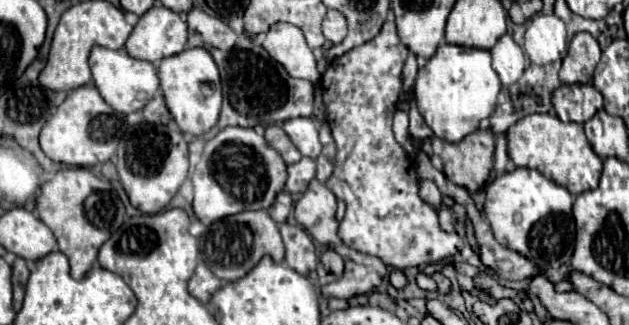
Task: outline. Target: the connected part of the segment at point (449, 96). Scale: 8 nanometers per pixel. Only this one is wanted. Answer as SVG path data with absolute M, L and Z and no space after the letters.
M440 44L436 54L418 70L414 96L418 110L432 132L446 142L460 142L478 128L480 120L494 112L500 88L502 84L490 64L488 50Z

